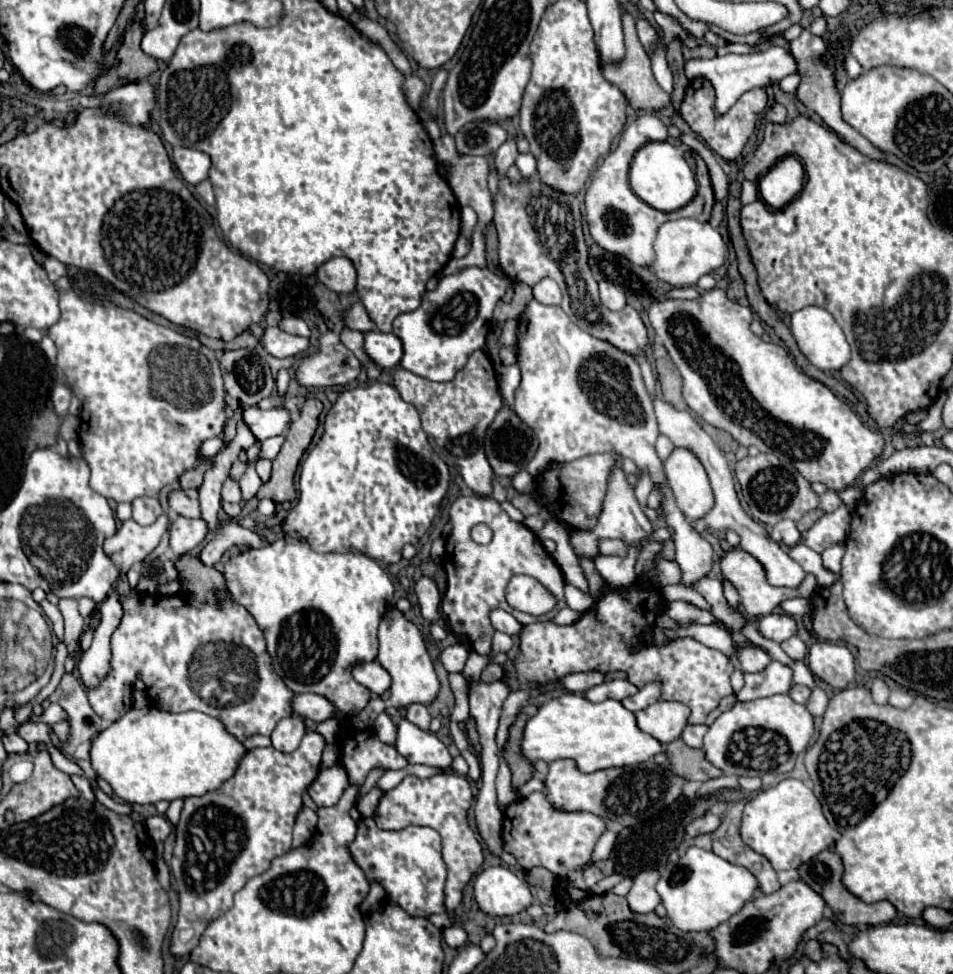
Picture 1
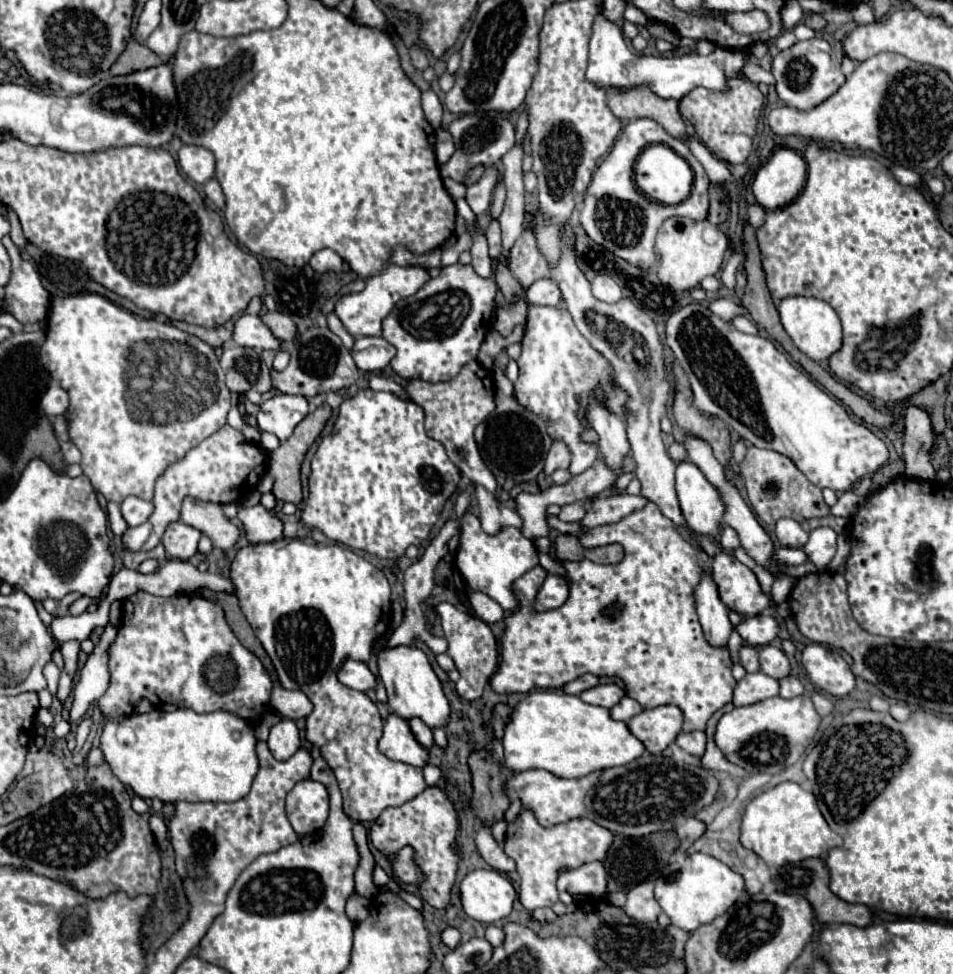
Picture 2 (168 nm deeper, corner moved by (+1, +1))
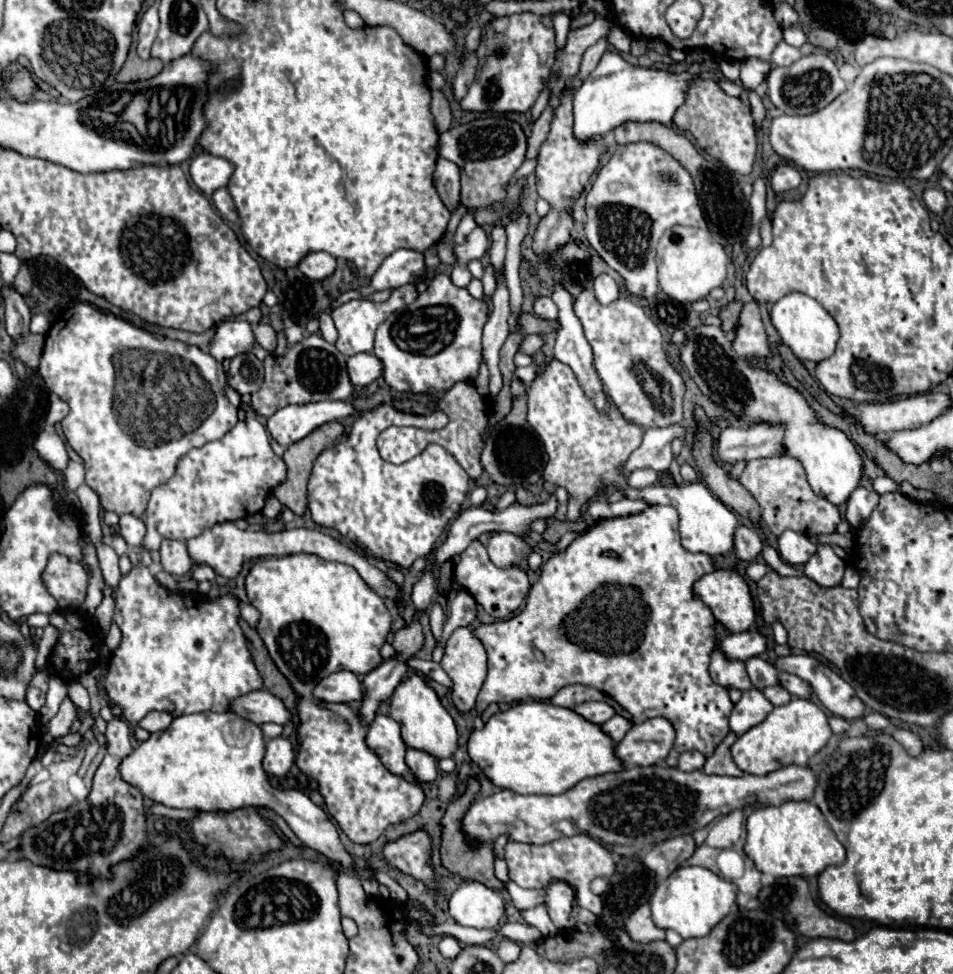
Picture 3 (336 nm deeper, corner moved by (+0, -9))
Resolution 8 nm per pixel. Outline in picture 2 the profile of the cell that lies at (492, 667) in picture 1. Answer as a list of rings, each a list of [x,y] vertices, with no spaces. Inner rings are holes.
[[[437,603],[435,611],[437,611],[439,619],[441,619],[443,633],[445,633],[445,639],[449,643],[447,653],[453,657],[455,667],[461,673],[461,679],[457,681],[457,693],[461,695],[461,699],[467,699],[467,701],[479,699],[485,685],[489,683],[491,675],[495,673],[497,663],[499,663],[497,637],[495,637],[495,633],[491,631],[491,627],[485,621],[481,621],[477,617],[471,617],[465,611],[459,611],[451,603]]]

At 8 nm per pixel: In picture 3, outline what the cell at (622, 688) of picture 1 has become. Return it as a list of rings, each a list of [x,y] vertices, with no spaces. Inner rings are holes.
[[[588,701],[588,703],[578,705],[574,709],[574,713],[578,713],[580,717],[584,717],[590,723],[602,725],[602,723],[606,723],[614,715],[614,709],[608,703],[604,703],[604,701]]]

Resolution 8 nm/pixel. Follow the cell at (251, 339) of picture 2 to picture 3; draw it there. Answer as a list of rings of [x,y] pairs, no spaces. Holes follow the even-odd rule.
[[[222,321],[216,325],[216,333],[214,339],[210,341],[208,353],[216,361],[224,361],[244,351],[250,351],[252,345],[254,345],[254,335],[248,321]]]

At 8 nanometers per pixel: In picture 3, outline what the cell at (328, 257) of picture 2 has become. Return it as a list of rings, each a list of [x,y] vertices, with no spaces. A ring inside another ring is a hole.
[[[312,251],[302,257],[302,261],[298,263],[298,269],[312,281],[326,279],[334,273],[336,259],[324,251]]]

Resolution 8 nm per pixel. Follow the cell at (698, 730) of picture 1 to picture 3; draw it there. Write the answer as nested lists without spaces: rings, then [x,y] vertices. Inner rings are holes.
[[[686,751],[678,757],[678,769],[680,771],[696,771],[696,769],[704,767],[704,761],[706,761],[706,757],[700,755],[698,751]]]

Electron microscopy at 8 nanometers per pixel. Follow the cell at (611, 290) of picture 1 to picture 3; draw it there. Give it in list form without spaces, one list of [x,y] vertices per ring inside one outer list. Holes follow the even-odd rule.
[[[602,273],[602,275],[598,275],[594,279],[594,291],[596,291],[596,299],[600,303],[604,303],[604,305],[608,305],[608,303],[612,303],[612,301],[618,299],[618,285],[606,273]]]

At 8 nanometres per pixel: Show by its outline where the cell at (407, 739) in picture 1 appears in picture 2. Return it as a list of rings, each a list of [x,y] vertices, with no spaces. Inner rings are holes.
[[[391,713],[383,723],[383,737],[379,741],[379,749],[389,759],[413,767],[423,767],[429,761],[429,749],[415,739],[409,723],[395,713]]]

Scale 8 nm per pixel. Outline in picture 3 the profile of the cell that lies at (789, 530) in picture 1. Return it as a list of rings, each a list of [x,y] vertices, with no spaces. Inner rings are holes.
[[[784,531],[780,537],[778,537],[778,551],[780,551],[780,557],[794,565],[794,567],[800,567],[800,565],[806,565],[806,561],[816,553],[816,545],[806,537],[806,535],[800,535],[796,531]]]

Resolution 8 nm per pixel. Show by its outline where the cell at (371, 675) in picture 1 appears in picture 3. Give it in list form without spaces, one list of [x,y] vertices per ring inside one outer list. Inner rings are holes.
[[[352,671],[330,673],[314,687],[314,697],[328,703],[356,703],[362,695],[362,683]]]

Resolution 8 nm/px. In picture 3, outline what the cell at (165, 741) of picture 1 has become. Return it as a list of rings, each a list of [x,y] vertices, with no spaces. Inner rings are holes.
[[[210,711],[208,713],[194,713],[194,715],[176,717],[164,733],[150,735],[148,741],[140,743],[140,747],[136,747],[132,751],[132,755],[128,755],[128,759],[124,759],[124,763],[120,765],[120,773],[122,773],[124,781],[138,787],[144,797],[148,797],[156,803],[162,803],[166,807],[200,809],[200,811],[218,811],[218,809],[234,811],[240,807],[268,807],[274,813],[278,813],[290,825],[290,829],[296,833],[296,837],[306,847],[314,849],[316,853],[320,853],[330,863],[336,863],[342,869],[356,873],[354,857],[342,845],[338,831],[336,831],[334,823],[328,819],[328,815],[318,805],[314,805],[304,791],[274,789],[272,787],[272,783],[268,781],[268,775],[262,769],[264,749],[266,749],[264,735],[256,723],[252,723],[244,717],[238,717],[232,711],[226,711],[226,713],[214,713],[214,711],[212,713]]]

